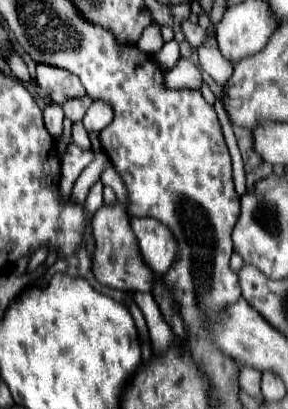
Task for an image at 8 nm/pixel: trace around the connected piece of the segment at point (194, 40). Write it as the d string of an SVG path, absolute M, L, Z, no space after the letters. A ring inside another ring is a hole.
M189 19L181 21L181 31L183 31L185 39L187 39L193 47L199 47L199 45L203 43L203 39L205 39L205 29L201 29L199 25L191 23Z

